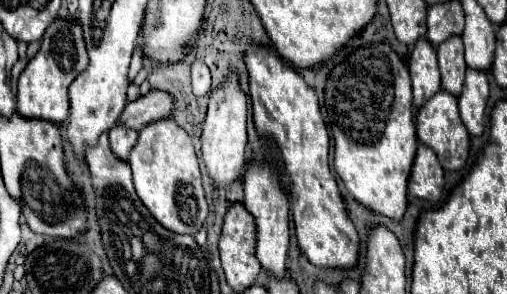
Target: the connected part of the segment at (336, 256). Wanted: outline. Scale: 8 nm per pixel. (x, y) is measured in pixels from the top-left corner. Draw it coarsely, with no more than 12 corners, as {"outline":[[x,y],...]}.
{"outline":[[252,46],[254,122],[292,180],[300,250],[358,264],[360,238],[328,166],[314,90]]}

